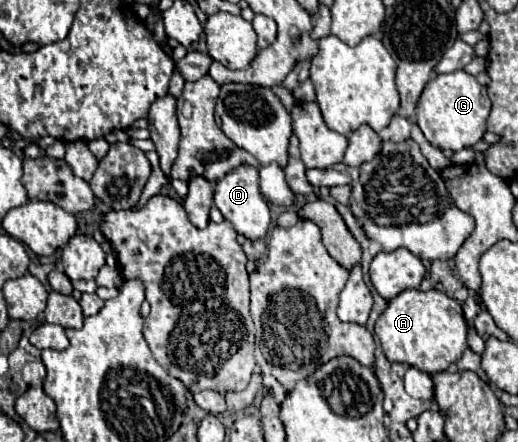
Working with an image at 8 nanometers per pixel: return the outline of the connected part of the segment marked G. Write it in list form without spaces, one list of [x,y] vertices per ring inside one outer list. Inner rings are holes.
[[[453,71],[437,75],[425,85],[415,115],[417,115],[417,125],[421,127],[425,139],[433,147],[461,151],[463,147],[471,147],[483,139],[483,133],[487,131],[485,125],[489,111],[491,111],[491,101],[487,97],[485,87],[481,87],[473,75],[465,71]]]

